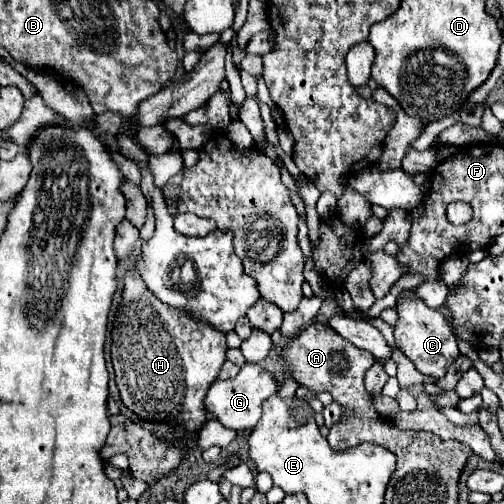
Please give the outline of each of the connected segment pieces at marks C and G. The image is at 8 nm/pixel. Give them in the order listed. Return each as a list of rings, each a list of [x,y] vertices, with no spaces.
[[[402,292],[398,302],[398,322],[394,326],[394,338],[404,356],[416,366],[418,372],[434,378],[442,378],[446,368],[460,356],[452,328],[446,324],[440,310],[428,308],[424,302],[412,298],[412,292]]]
[[[244,364],[236,378],[216,380],[206,394],[206,408],[211,418],[233,430],[250,430],[258,424],[262,414],[262,402],[278,390],[278,382],[272,372],[258,364]]]

